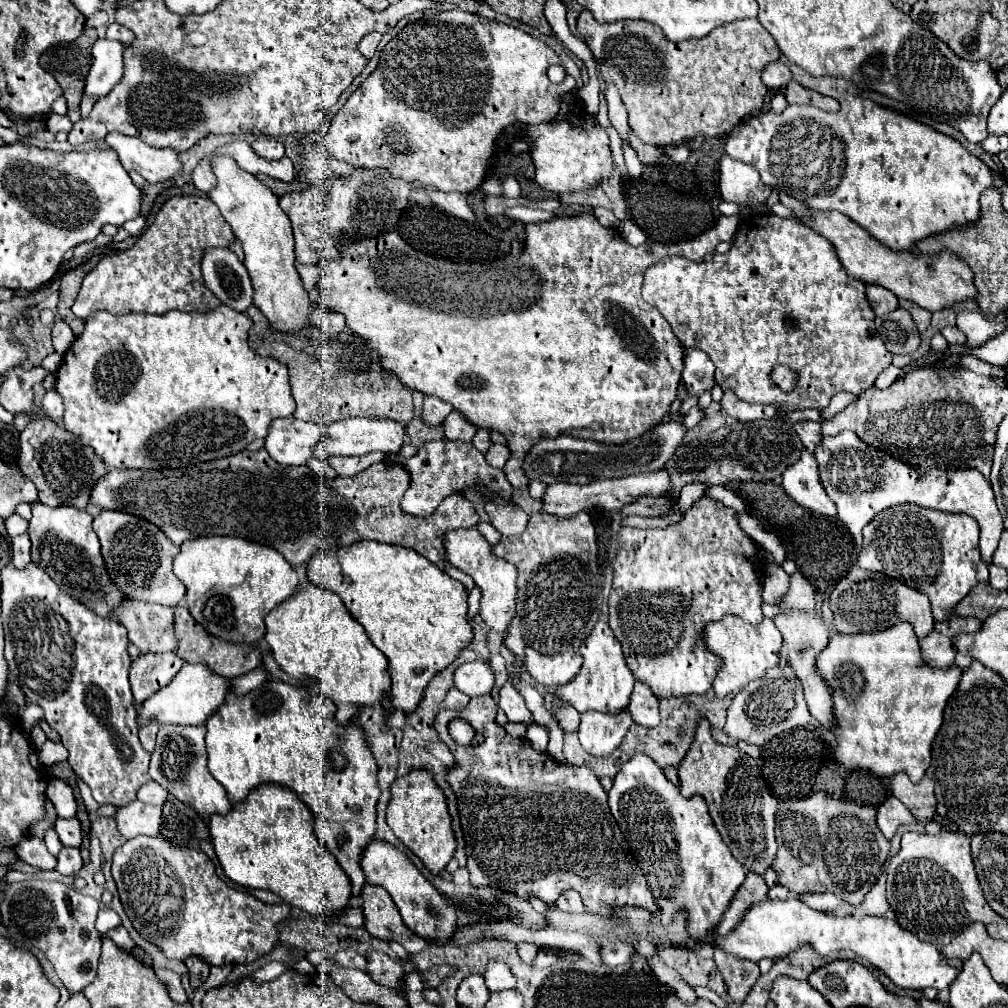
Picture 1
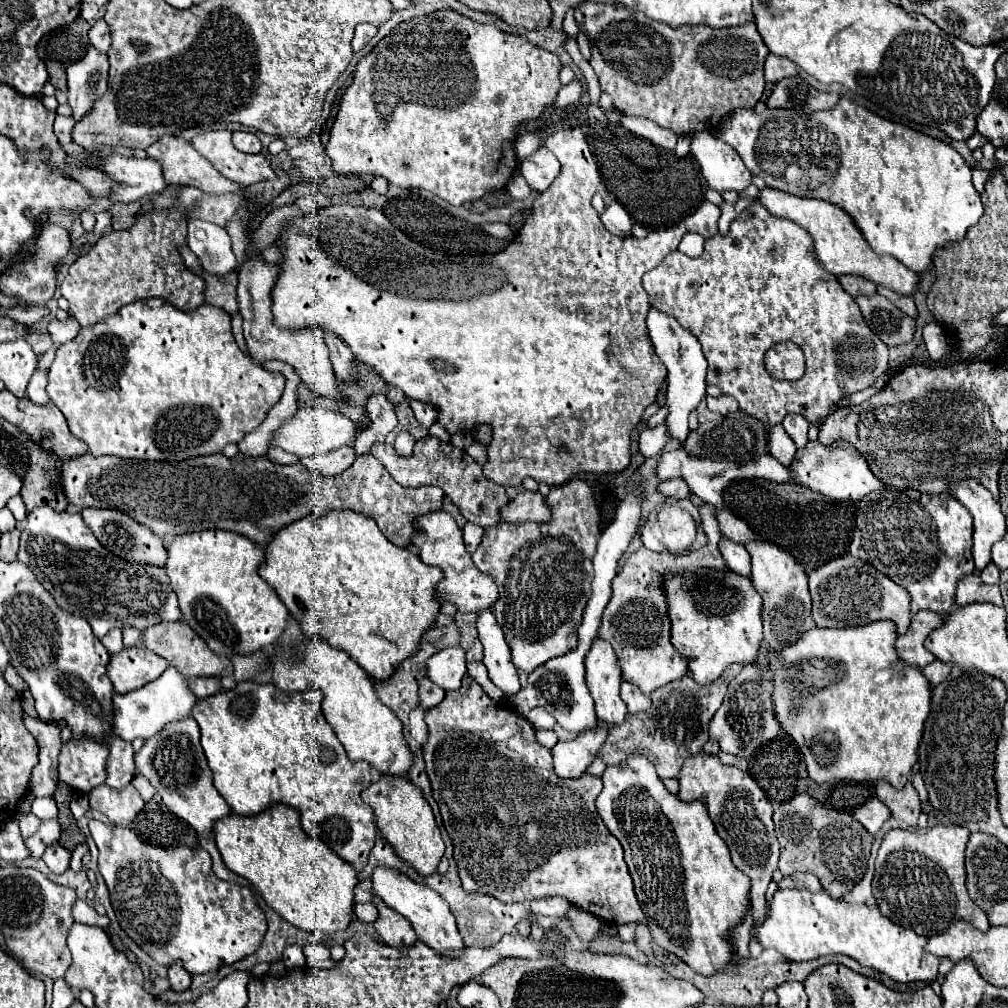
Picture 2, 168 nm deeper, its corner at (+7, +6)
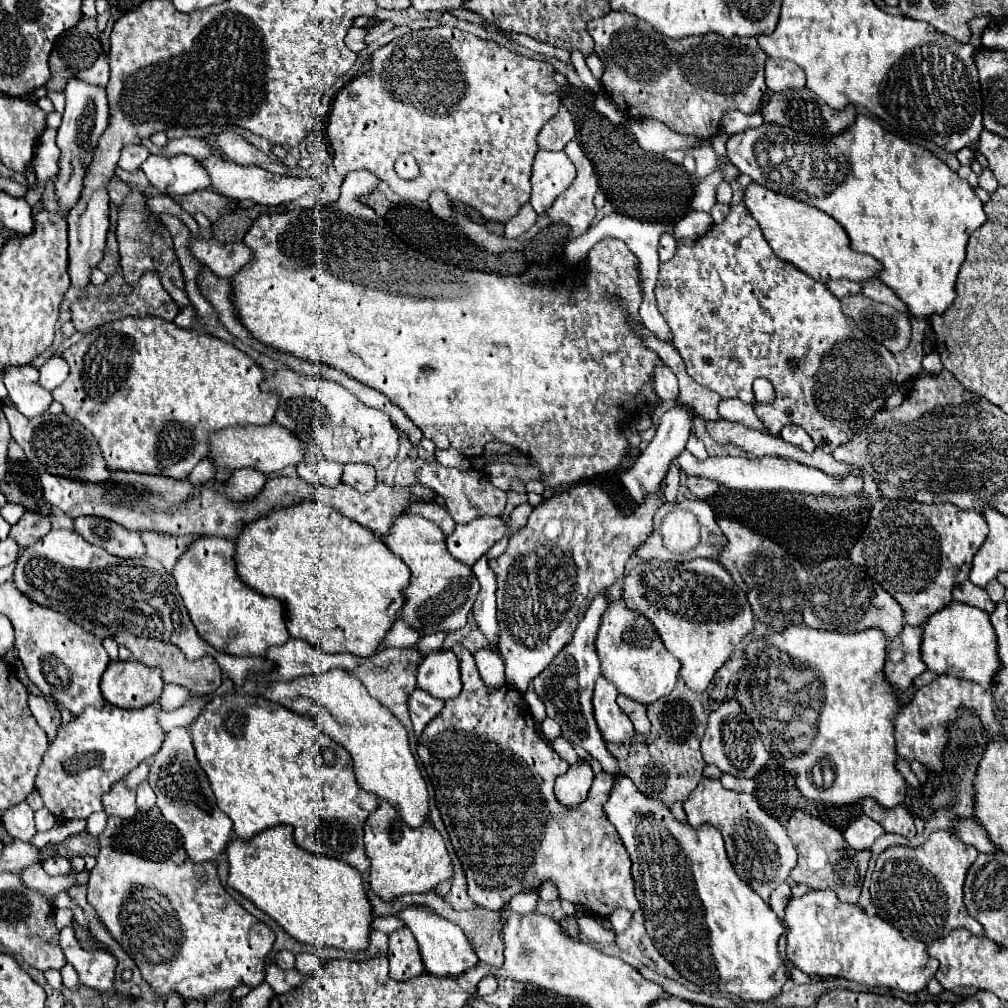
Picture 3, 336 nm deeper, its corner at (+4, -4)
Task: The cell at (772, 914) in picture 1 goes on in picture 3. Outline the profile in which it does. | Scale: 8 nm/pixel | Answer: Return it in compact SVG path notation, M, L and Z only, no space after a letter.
M808 890L804 896L792 898L784 920L790 926L786 954L808 976L840 976L864 986L886 986L914 994L924 990L936 974L938 960L928 956L924 942L902 938L880 916L868 916L856 904L838 900L832 890Z

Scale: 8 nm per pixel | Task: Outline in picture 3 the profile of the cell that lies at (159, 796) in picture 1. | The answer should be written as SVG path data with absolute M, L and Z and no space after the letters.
M142 782L138 788L136 788L136 804L138 804L138 810L146 812L150 810L154 804L156 804L156 794L154 790L148 786L148 782Z

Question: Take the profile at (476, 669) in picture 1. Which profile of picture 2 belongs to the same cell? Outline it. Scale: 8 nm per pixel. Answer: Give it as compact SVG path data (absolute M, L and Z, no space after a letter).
M461 646L445 648L427 660L427 678L443 690L457 690L463 676L467 676L467 660Z

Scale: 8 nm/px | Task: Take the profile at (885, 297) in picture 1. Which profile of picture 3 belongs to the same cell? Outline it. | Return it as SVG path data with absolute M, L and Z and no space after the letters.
M832 280L826 284L830 292L834 292L834 296L844 298L848 294L858 294L860 292L860 284L858 282L850 282L850 280Z

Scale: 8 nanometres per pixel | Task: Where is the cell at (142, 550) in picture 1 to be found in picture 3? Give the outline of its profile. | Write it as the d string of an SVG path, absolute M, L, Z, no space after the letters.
M80 516L74 520L74 530L94 546L104 548L108 554L118 558L140 558L144 556L144 544L138 532L126 530L124 526L96 516Z

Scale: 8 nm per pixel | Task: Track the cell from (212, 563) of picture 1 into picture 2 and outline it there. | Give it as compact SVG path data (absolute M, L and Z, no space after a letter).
M221 530L179 534L167 550L167 576L179 598L183 620L221 656L253 654L273 646L287 626L289 610L259 576L265 552L245 536Z

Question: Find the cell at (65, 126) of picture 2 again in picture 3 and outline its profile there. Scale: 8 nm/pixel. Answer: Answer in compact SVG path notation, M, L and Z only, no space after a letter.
M46 128L40 136L40 142L38 142L38 148L36 148L36 158L38 158L38 164L40 164L40 170L36 170L36 176L40 180L42 186L40 188L40 194L44 190L44 184L56 176L58 172L58 152L60 148L56 146L56 130L52 128Z

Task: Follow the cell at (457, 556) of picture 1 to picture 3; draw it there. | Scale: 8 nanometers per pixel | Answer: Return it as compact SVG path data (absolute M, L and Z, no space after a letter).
M402 514L392 522L392 528L382 542L400 556L412 576L408 588L404 588L404 608L400 610L400 618L414 630L420 630L422 636L432 634L436 630L454 632L466 624L466 616L472 610L476 600L476 592L480 592L480 584L476 576L472 576L470 566L454 560L444 546L444 532L430 520L416 514Z

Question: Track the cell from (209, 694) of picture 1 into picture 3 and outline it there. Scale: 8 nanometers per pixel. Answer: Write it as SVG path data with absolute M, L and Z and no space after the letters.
M158 702L140 710L104 704L104 708L88 706L68 724L60 724L56 738L44 752L44 762L40 764L34 784L48 812L66 820L80 820L92 812L100 812L104 792L142 760L152 758L160 750L164 732L156 722L158 712Z

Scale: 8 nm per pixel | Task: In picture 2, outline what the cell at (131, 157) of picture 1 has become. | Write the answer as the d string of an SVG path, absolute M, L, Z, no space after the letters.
M163 136L159 138L153 146L149 146L147 156L161 162L163 168L163 176L167 178L169 184L183 184L183 186L195 186L201 188L205 192L219 192L219 194L227 194L227 192L239 192L243 186L237 182L231 182L227 178L223 178L221 174L217 174L217 170L183 138L179 136Z

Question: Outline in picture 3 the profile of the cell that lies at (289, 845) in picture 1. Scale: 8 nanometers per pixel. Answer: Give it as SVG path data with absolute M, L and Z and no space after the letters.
M272 826L256 834L252 840L232 838L232 842L226 848L226 854L230 864L228 886L244 894L256 908L260 908L264 914L274 918L292 938L312 946L342 948L346 952L358 952L368 948L372 932L370 924L374 920L374 914L366 894L368 890L366 882L356 868L340 860L298 848L292 838L292 826Z

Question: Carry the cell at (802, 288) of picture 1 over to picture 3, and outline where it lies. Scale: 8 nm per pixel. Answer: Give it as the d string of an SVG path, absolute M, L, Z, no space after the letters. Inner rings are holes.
M744 204L730 206L728 216L700 236L700 240L690 246L678 246L674 258L660 264L654 292L658 310L670 326L672 346L682 356L686 372L722 398L740 398L752 404L770 434L780 434L786 424L796 424L812 436L818 448L834 452L840 444L852 440L894 392L898 374L894 354L876 342L866 342L856 324L844 316L840 300L828 292L826 284L776 258ZM790 360L796 360L798 368L790 370ZM756 378L772 382L776 392L772 402L756 402L752 390Z

